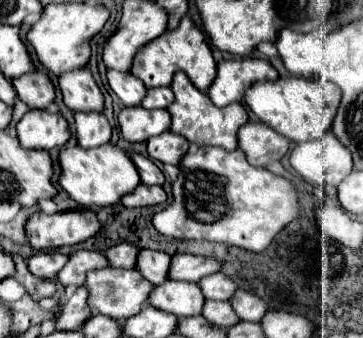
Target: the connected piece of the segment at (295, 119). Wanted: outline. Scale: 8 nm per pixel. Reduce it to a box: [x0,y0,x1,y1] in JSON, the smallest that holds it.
[245,78,341,142]

